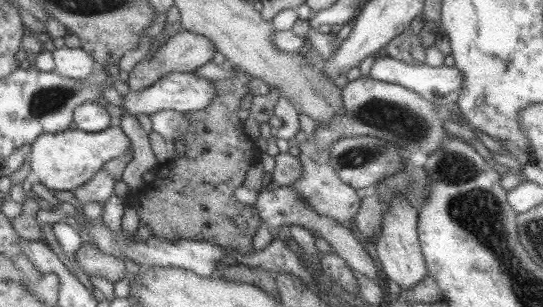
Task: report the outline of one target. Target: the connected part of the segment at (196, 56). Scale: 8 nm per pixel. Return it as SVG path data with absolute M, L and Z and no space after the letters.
M182 30L170 36L165 43L158 47L153 54L147 54L128 72L127 85L130 91L142 91L150 87L158 78L168 74L168 72L188 73L194 71L196 67L211 61L214 55L214 46L208 38L201 35Z

